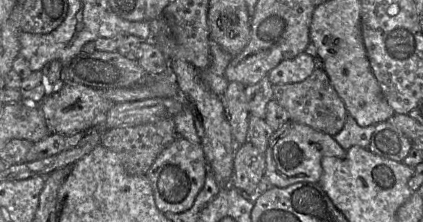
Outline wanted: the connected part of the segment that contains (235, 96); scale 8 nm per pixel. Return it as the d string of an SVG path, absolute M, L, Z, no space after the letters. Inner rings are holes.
M230 82L222 97L227 111L227 118L238 147L248 142L250 112L243 84Z

